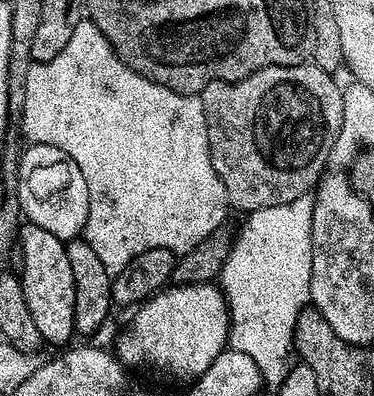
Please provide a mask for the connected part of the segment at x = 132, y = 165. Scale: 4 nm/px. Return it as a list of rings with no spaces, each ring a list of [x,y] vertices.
[[[88,19],[74,24],[70,30],[69,39],[61,50],[54,52],[50,61],[37,65],[33,69],[33,78],[29,81],[29,90],[25,93],[25,101],[29,109],[21,115],[21,129],[29,133],[34,146],[50,145],[59,147],[83,171],[89,187],[89,217],[85,220],[83,230],[84,240],[95,251],[105,266],[110,271],[125,271],[136,262],[137,257],[152,249],[166,249],[174,255],[190,253],[211,231],[222,228],[226,224],[225,216],[231,213],[229,196],[225,190],[225,184],[213,166],[213,154],[209,143],[209,123],[205,116],[205,109],[201,105],[201,98],[197,95],[182,95],[171,91],[166,85],[160,85],[158,81],[137,72],[132,64],[126,62],[125,58],[114,49],[105,36],[97,29],[96,25]]]

